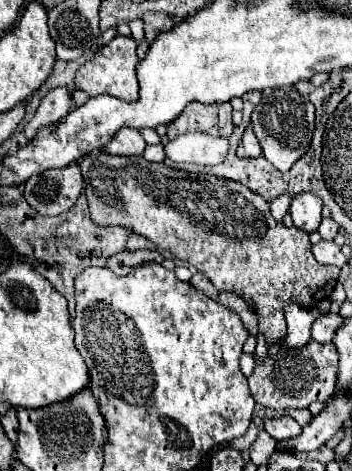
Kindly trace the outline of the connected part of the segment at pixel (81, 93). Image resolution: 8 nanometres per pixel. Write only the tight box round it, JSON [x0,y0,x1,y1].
[71,35,139,107]

